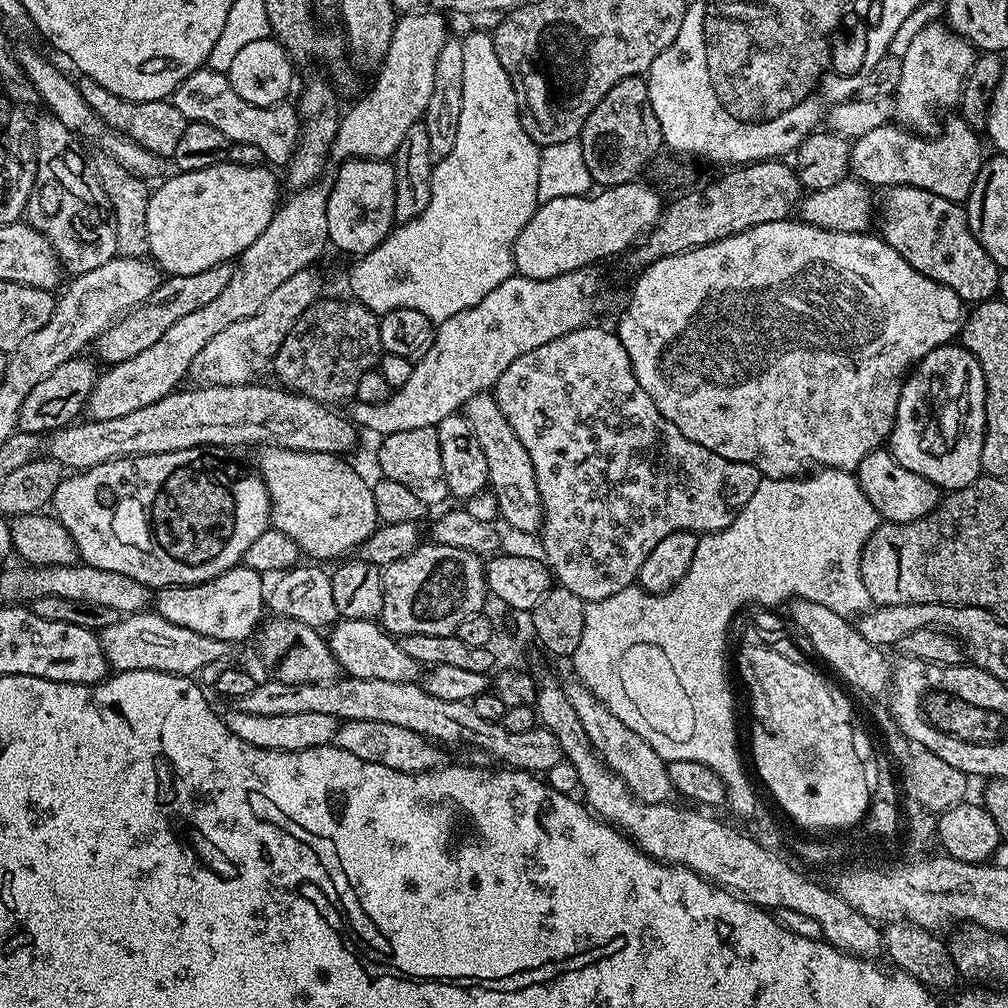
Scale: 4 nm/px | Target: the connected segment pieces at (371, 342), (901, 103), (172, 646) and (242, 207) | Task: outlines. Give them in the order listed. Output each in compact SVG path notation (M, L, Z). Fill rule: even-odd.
M321 298L314 301L304 311L302 318L294 322L290 334L282 342L274 361L274 372L281 385L289 392L296 392L299 396L314 398L318 402L329 406L347 405L358 390L358 382L367 372L373 371L379 365L382 355L380 347L380 316L372 312L365 304L355 298L348 300L327 300Z
M947 23L917 27L904 56L898 60L900 77L896 80L894 91L895 119L917 134L935 133L941 119L939 108L955 109L959 105L960 96L964 93L964 80L974 66L977 55L972 43L953 32Z
M155 610L121 615L114 626L106 626L98 635L108 667L116 672L154 670L191 677L210 662L224 660L230 652L230 645L224 640L194 634L194 630L186 630L186 626L174 626L174 622L166 622Z
M225 162L206 166L202 170L177 171L176 176L170 177L165 184L157 188L155 185L146 206L146 234L151 259L168 276L198 274L202 270L210 270L210 266L235 261L240 253L252 245L254 238L258 238L258 234L270 226L270 218L281 203L280 184L271 171L275 172L271 167L259 164Z

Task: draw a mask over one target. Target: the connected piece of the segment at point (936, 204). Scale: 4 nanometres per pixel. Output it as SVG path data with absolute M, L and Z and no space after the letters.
M888 186L883 189L884 205L879 205L878 212L884 215L884 221L878 229L879 235L914 270L918 270L926 278L954 290L958 298L975 306L997 295L996 287L1001 269L982 250L978 238L968 225L968 213L955 200L938 198L938 194L930 194L930 190L918 190L910 186Z

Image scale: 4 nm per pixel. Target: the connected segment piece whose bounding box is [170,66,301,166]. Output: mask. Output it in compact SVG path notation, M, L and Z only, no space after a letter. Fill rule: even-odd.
M202 67L190 78L186 78L172 91L172 105L184 115L189 122L207 122L217 130L226 134L229 142L250 143L262 150L265 161L269 165L287 165L292 159L292 151L300 141L300 114L288 102L260 108L258 105L247 104L239 94L234 94L225 73L210 67Z

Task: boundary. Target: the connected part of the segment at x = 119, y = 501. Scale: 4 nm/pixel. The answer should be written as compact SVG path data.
M203 447L191 448L190 450L174 450L166 454L118 456L115 460L107 460L93 468L76 470L65 475L64 481L58 486L58 490L54 490L50 508L56 519L62 522L62 526L66 528L70 538L74 538L77 557L83 563L94 566L98 570L114 570L114 574L127 574L128 577L134 578L134 582L142 582L150 590L186 586L187 584L201 584L210 578L218 578L218 574L222 574L241 563L246 550L250 550L250 546L270 526L272 515L272 503L268 497L264 481L260 479L259 475L236 476L239 474L240 468L238 465L232 464L228 468L232 477L227 480L223 472L224 464L215 455L219 456L215 451Z

